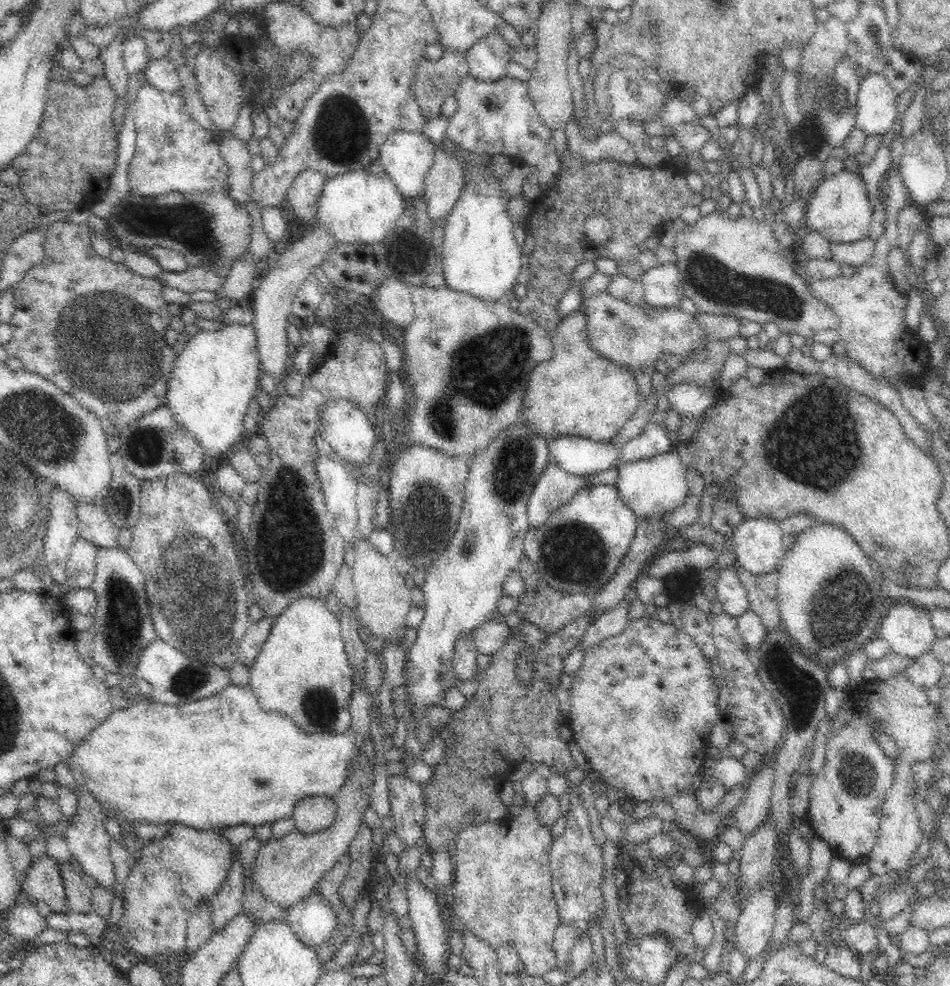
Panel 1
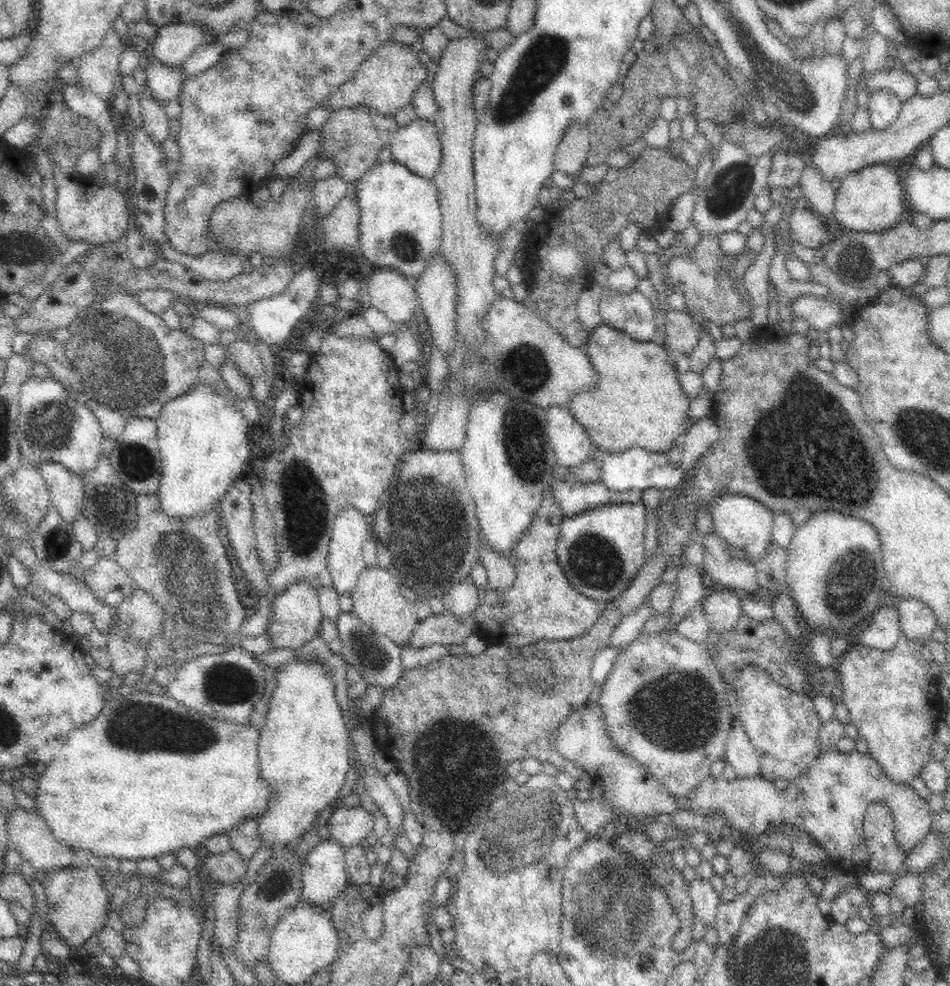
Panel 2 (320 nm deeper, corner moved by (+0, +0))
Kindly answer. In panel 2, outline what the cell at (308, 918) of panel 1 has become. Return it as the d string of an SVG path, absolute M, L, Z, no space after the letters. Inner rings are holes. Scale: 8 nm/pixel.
M321 839L303 862L301 899L328 910L335 897L350 884L346 871L346 850L334 840Z

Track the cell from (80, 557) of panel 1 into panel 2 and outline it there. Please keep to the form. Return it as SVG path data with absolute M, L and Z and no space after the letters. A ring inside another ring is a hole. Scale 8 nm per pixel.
M114 555L97 560L97 563L81 576L84 578L85 585L96 595L96 598L103 600L110 606L118 607L120 603L123 603L138 589L130 575L117 563Z

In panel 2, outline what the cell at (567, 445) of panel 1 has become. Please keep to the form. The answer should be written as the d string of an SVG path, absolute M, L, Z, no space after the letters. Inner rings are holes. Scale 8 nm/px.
M568 405L548 407L546 413L547 433L556 464L568 469L580 466L588 458L592 447L586 429L570 413Z

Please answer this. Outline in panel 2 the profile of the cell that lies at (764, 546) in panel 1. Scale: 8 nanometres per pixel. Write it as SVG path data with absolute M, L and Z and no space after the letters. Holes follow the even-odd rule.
M718 494L712 498L708 508L713 524L712 532L716 533L728 546L744 552L751 562L762 558L766 546L770 544L773 532L774 517L769 508L760 501L745 494Z

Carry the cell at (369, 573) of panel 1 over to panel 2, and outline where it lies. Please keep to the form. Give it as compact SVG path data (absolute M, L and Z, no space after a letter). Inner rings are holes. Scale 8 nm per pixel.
M378 566L365 568L360 575L360 580L356 590L351 594L353 600L352 613L360 618L364 625L368 625L376 634L387 636L395 645L402 646L413 635L416 625L420 623L417 615L415 603L412 600L406 600L400 593L398 586L399 579L396 578L390 570L380 568Z

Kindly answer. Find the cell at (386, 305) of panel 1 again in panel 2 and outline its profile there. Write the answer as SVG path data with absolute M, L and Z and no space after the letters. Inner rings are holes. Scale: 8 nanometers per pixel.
M381 268L364 282L366 303L377 308L390 322L404 327L418 310L414 283L394 269Z

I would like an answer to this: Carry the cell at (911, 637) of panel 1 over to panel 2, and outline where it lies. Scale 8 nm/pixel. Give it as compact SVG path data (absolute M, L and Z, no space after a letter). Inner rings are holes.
M888 603L880 605L869 620L852 634L852 642L868 648L887 651L901 635L896 609Z

